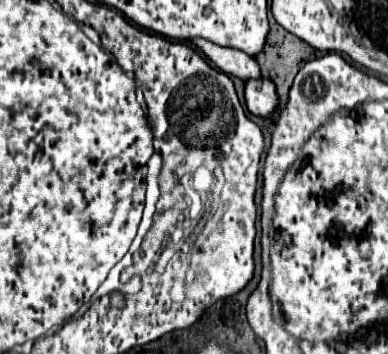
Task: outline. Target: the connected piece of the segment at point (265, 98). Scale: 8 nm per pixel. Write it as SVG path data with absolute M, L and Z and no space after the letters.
M269 79L247 81L245 83L245 103L253 115L269 117L279 105L279 95L275 91L275 83Z

